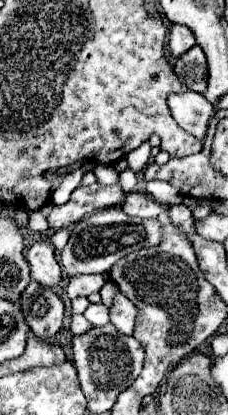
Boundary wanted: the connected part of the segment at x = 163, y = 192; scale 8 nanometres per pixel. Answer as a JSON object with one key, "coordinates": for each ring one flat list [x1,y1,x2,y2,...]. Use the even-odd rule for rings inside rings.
{"coordinates":[[153,180,153,182,147,182,147,192,161,204,179,204,181,202,181,194,177,188,169,186,167,182,159,182,159,180]]}

